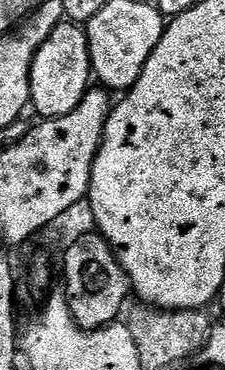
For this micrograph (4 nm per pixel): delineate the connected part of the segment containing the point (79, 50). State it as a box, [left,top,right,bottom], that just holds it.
[29,21,91,119]

